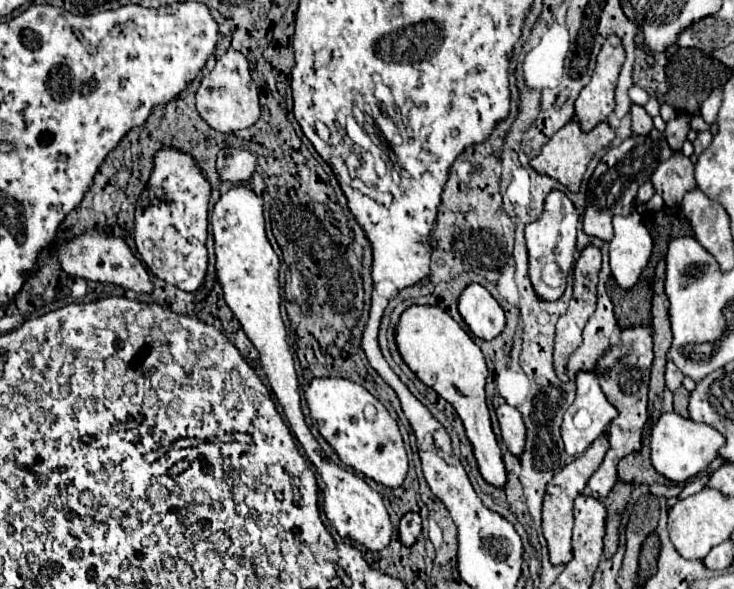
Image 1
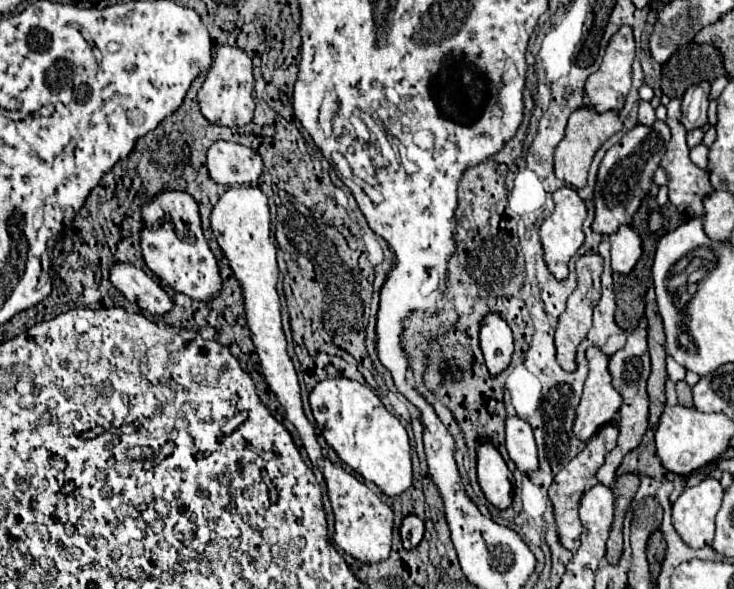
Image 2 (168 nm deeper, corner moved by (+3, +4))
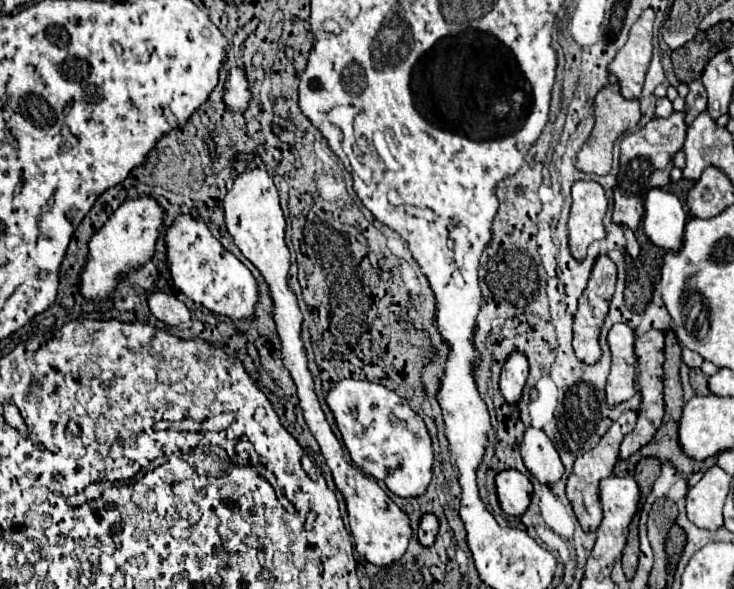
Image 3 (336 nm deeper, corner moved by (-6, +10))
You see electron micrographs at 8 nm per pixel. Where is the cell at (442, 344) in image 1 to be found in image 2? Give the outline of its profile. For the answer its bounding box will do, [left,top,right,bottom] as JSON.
[478,442,512,510]

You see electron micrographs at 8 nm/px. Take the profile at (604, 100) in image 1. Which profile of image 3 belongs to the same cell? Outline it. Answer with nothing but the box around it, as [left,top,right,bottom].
[609,10,653,98]

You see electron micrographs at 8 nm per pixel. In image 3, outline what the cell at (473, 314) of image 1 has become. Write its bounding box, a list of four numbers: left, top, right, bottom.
[499,348,529,404]

